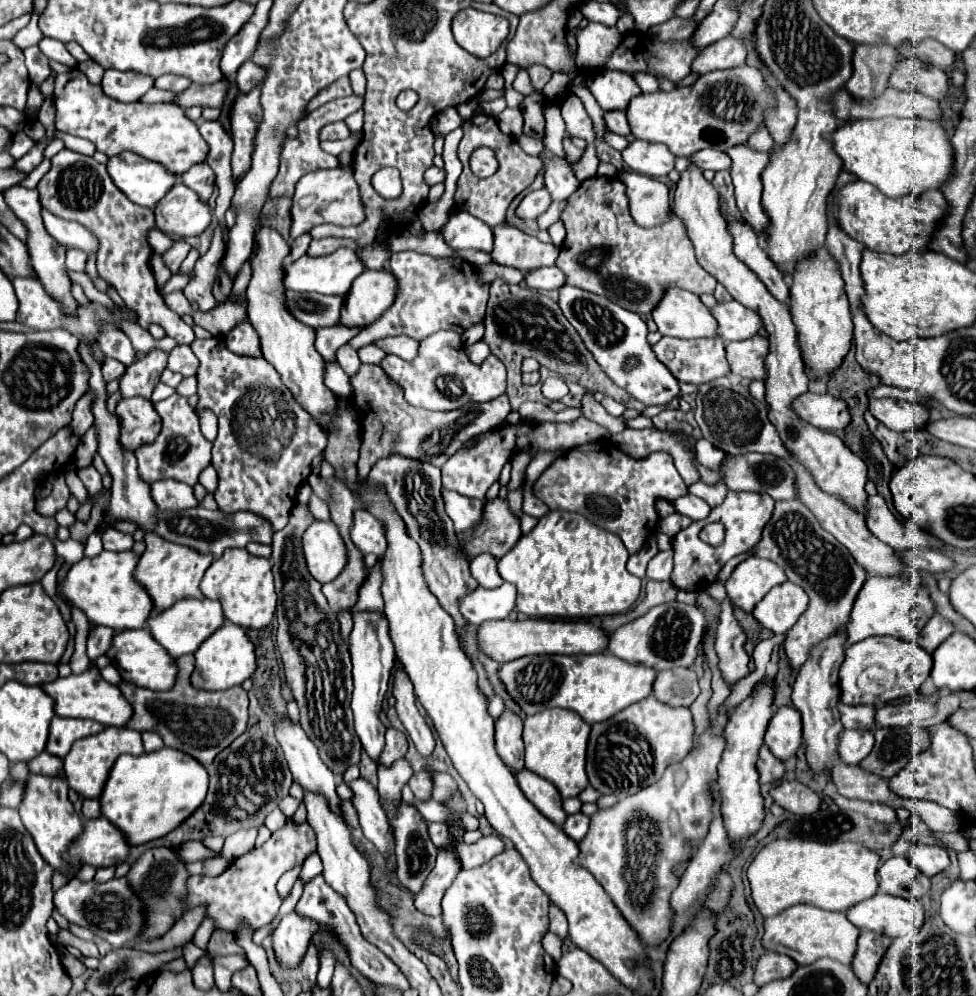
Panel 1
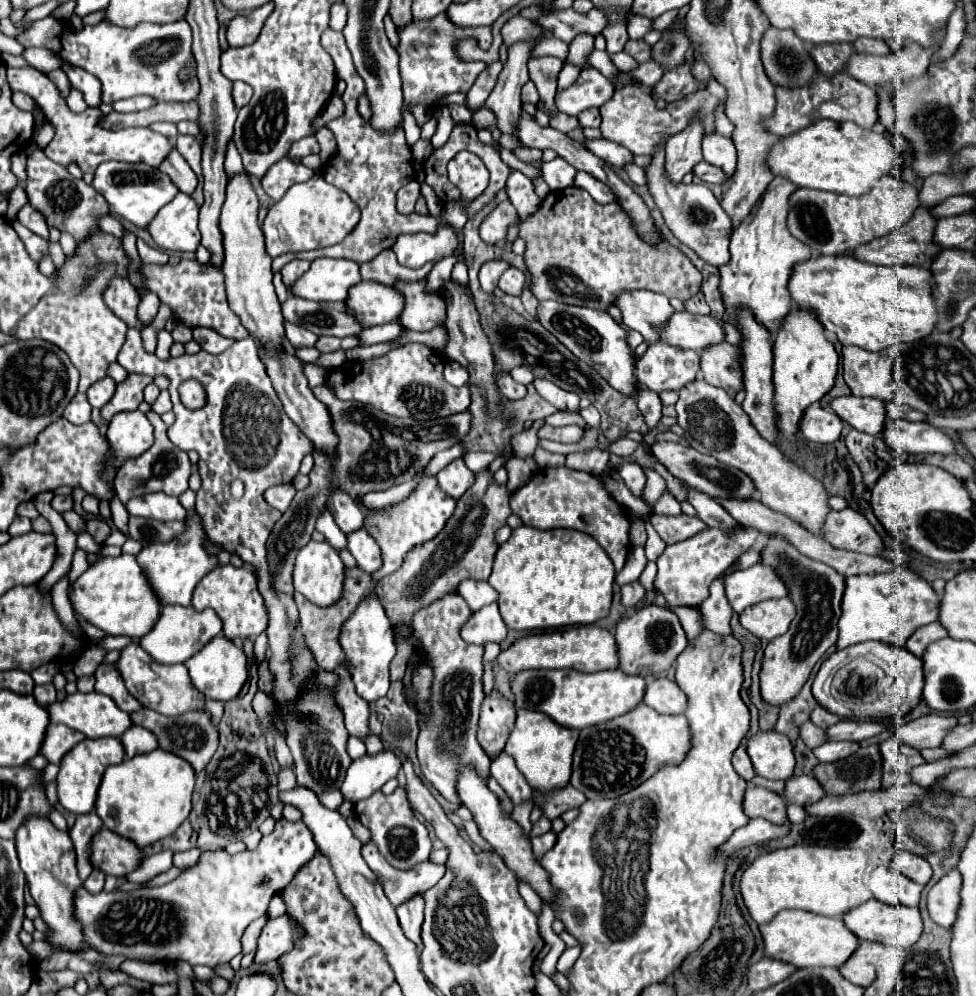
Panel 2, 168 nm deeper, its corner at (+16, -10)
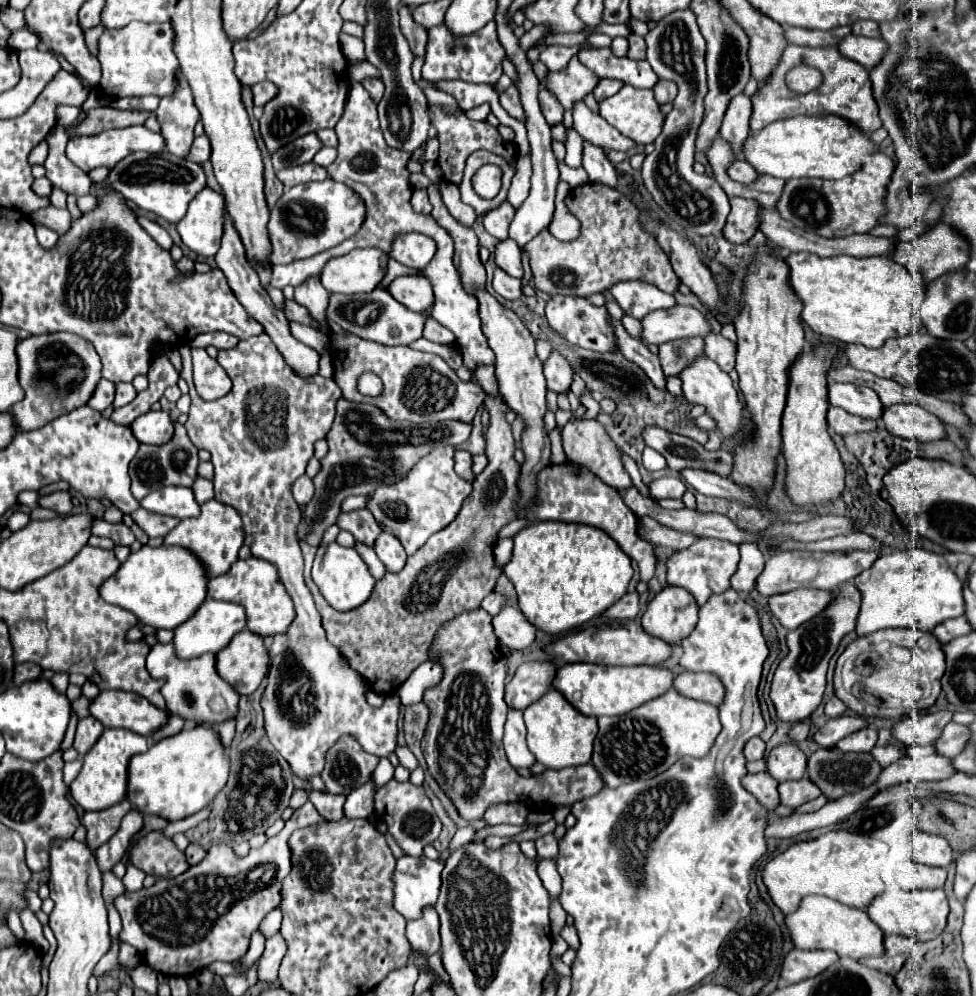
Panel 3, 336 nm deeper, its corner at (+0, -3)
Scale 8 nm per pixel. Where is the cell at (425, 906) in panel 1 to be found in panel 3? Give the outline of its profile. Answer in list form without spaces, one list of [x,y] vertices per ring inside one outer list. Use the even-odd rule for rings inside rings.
[[[434,907],[424,909],[424,917],[418,921],[408,921],[406,925],[406,939],[410,943],[410,963],[414,963],[416,953],[424,953],[430,957],[440,949],[440,921]]]

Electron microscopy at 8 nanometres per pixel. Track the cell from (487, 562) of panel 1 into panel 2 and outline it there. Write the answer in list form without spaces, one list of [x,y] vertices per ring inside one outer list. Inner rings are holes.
[[[480,580],[460,582],[458,594],[470,604],[470,610],[480,610],[482,606],[498,600],[498,592],[488,582],[480,582]]]

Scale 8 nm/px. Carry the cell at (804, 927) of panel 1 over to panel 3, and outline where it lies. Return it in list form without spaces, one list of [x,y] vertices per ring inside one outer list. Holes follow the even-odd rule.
[[[820,895],[804,897],[800,907],[786,917],[786,925],[790,929],[794,947],[798,949],[830,949],[836,951],[840,957],[852,957],[852,959],[884,955],[884,933],[868,917],[868,913],[838,903],[830,897]]]

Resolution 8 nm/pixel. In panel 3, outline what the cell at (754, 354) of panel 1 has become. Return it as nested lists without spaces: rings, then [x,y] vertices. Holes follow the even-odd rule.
[[[720,333],[718,335],[708,335],[704,337],[704,355],[710,357],[722,371],[732,371],[734,369],[734,355],[736,355],[736,345],[728,339],[724,339]]]

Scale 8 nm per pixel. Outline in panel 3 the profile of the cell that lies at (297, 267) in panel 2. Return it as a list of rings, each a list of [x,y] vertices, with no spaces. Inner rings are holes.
[[[312,277],[310,281],[302,283],[294,289],[294,301],[312,313],[312,319],[316,325],[326,325],[326,309],[328,309],[328,297],[330,293],[322,287],[318,277]]]

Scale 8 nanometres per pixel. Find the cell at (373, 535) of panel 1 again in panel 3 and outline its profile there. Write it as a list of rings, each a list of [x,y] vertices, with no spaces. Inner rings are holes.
[[[382,533],[378,539],[376,539],[376,547],[374,547],[376,555],[380,557],[380,561],[386,565],[386,569],[390,573],[398,573],[400,569],[404,569],[406,565],[406,551],[402,547],[402,543],[390,535],[390,533]]]

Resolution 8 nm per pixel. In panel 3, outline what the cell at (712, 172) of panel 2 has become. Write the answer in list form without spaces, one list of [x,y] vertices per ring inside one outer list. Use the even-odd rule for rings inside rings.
[[[736,159],[736,161],[728,167],[728,175],[730,175],[734,181],[744,183],[744,185],[754,183],[754,181],[758,179],[758,173],[756,173],[754,169],[750,169],[748,165],[744,165],[744,161],[740,161],[740,159]]]

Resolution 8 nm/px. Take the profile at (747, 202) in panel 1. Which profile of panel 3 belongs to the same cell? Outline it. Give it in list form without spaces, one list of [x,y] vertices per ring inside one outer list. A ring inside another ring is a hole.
[[[744,93],[736,95],[728,103],[728,109],[720,127],[720,135],[732,145],[734,151],[738,151],[746,141],[746,137],[750,135],[750,127],[748,127],[750,115],[752,115],[752,101]]]

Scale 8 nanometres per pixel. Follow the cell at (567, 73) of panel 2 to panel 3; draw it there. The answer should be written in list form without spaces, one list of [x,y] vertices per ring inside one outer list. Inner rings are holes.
[[[610,47],[580,51],[578,59],[598,77],[620,79],[640,89],[652,89],[658,81],[648,61],[632,61],[628,57],[618,57],[612,53]]]

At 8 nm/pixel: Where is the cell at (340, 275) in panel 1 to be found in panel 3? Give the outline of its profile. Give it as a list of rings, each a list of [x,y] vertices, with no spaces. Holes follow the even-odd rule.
[[[354,249],[352,253],[326,263],[322,271],[322,285],[328,293],[370,293],[384,279],[386,263],[388,255],[380,249]]]

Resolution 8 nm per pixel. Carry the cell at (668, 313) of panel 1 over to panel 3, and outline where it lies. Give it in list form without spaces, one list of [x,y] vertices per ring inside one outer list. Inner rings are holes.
[[[620,281],[608,289],[612,299],[620,305],[620,309],[636,319],[642,319],[650,311],[674,307],[676,301],[672,295],[648,285],[644,281]]]

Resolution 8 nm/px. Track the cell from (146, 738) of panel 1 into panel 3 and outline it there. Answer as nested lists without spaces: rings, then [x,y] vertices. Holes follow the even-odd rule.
[[[170,715],[170,721],[156,735],[152,735],[152,741],[162,739],[162,737],[170,737],[170,735],[176,735],[176,733],[182,731],[182,727],[184,727],[184,721],[180,717],[176,717],[176,715]]]

